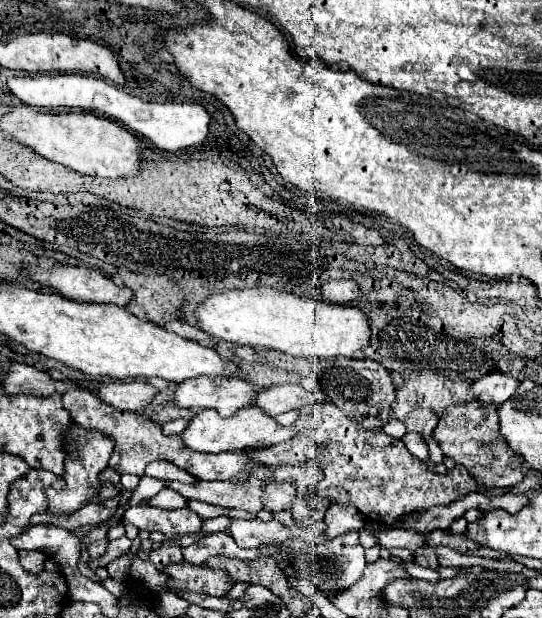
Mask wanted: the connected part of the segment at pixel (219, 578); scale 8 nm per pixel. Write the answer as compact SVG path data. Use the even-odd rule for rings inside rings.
M187 562L171 564L163 572L169 576L169 586L177 590L191 590L209 596L225 596L225 592L233 586L223 570L191 566Z

